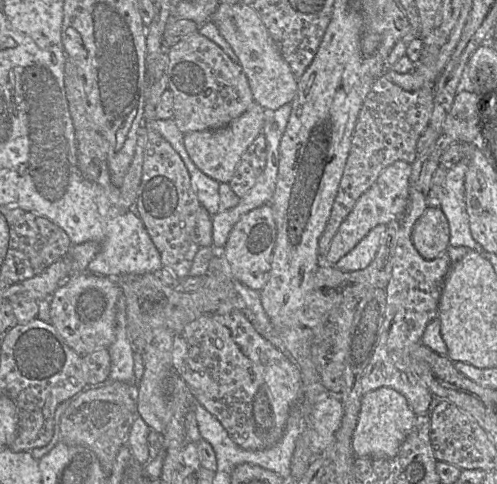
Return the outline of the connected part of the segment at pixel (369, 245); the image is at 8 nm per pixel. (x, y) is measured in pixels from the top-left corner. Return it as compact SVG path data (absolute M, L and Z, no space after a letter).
M379 224L372 228L352 250L335 264L335 267L342 271L365 269L374 259L386 229L386 224Z

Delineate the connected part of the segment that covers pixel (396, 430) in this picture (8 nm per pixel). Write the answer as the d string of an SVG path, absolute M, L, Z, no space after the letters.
M380 387L361 398L358 422L353 433L352 448L356 457L391 458L412 430L417 415L406 398L390 387Z

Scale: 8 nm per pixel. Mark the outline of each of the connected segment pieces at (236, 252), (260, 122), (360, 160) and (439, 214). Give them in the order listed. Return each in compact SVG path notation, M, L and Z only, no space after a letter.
M266 204L243 215L231 230L225 247L219 251L227 259L235 280L260 292L265 286L272 264L277 228L271 204Z
M253 102L239 118L223 128L184 134L184 145L191 160L200 171L219 183L229 183L242 155L262 133L264 124L265 109Z
M381 75L373 83L360 108L351 139L351 147L325 229L319 238L318 252L325 257L340 225L357 200L392 163L402 160L412 164L417 156L417 141L429 125L434 105L433 86L407 91Z
M430 204L416 221L412 230L416 250L426 260L432 260L447 252L450 247L449 222L437 204Z

